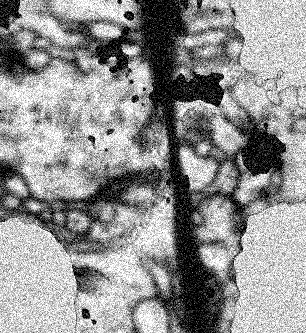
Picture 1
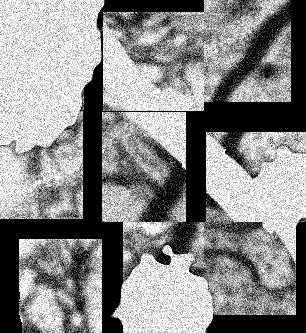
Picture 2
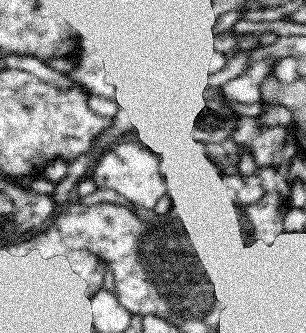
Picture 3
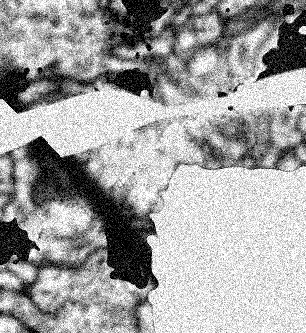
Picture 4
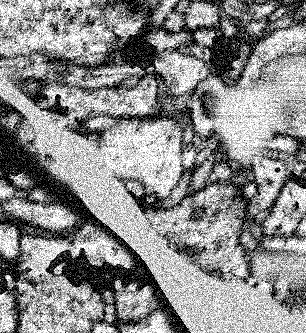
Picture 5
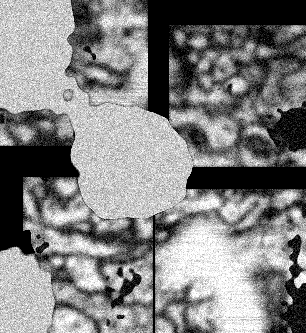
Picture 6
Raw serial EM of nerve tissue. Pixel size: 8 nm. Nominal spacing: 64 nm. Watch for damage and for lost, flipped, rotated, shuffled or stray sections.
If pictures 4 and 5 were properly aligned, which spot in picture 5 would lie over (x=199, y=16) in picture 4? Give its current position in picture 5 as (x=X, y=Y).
(x=206, y=3)

